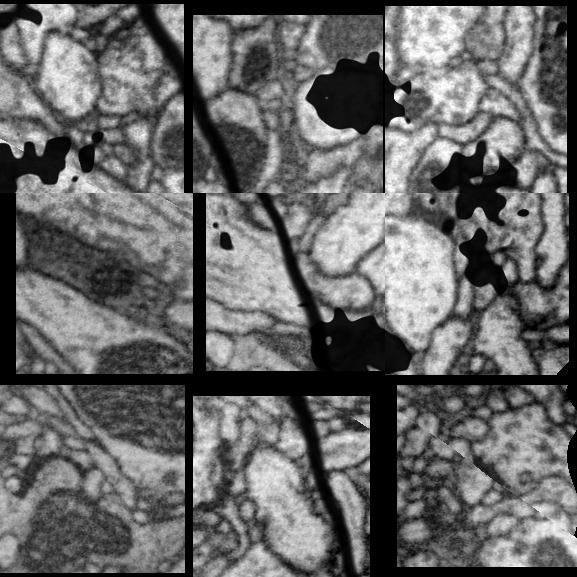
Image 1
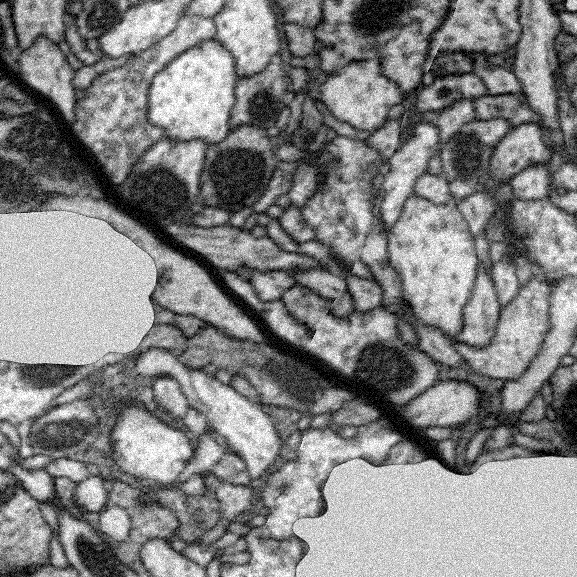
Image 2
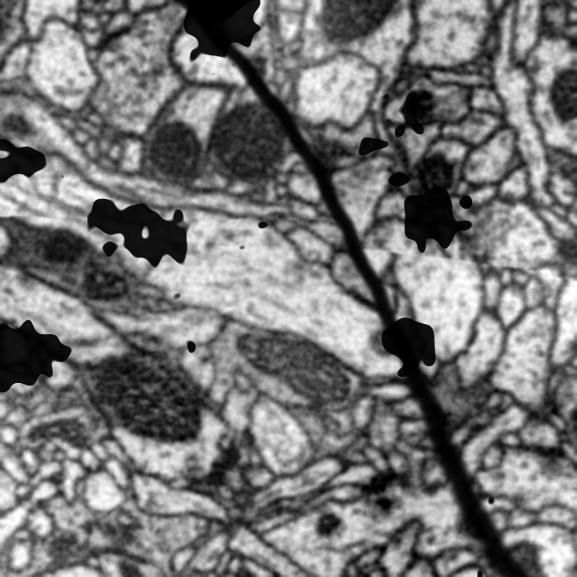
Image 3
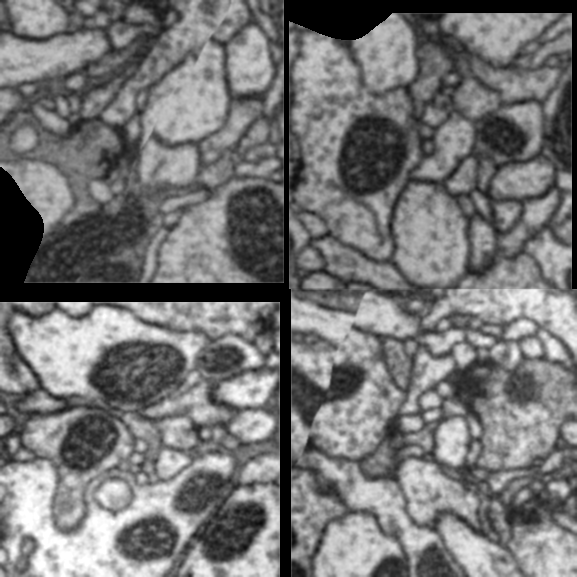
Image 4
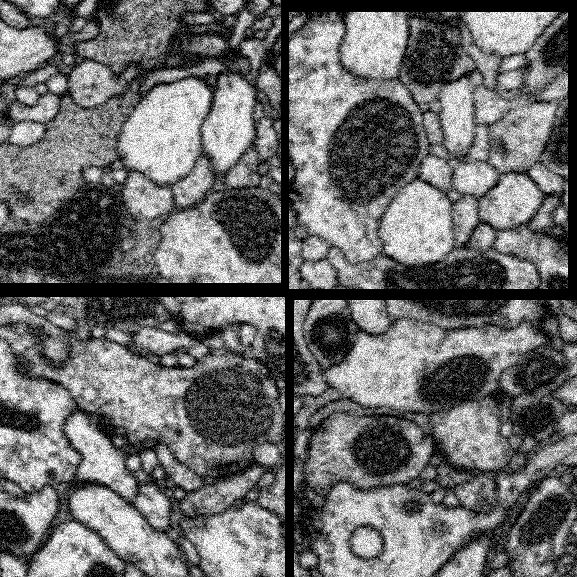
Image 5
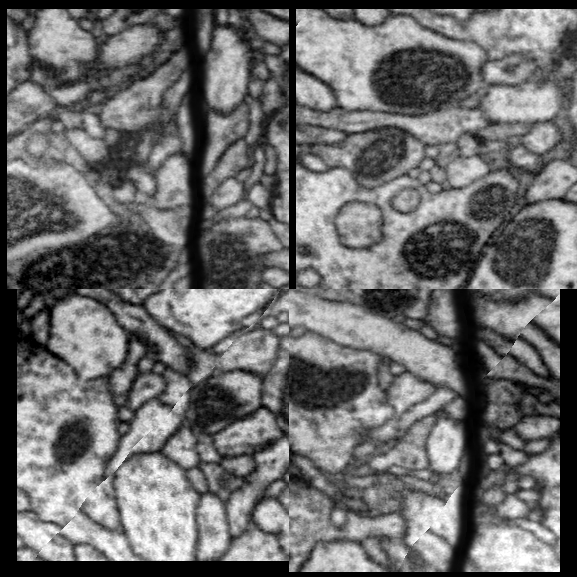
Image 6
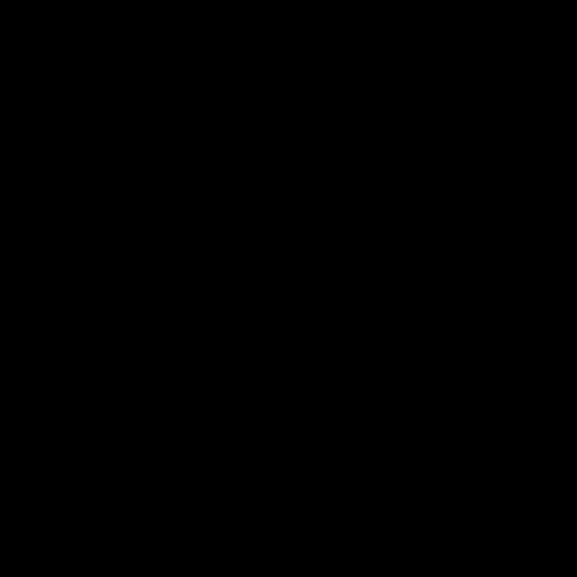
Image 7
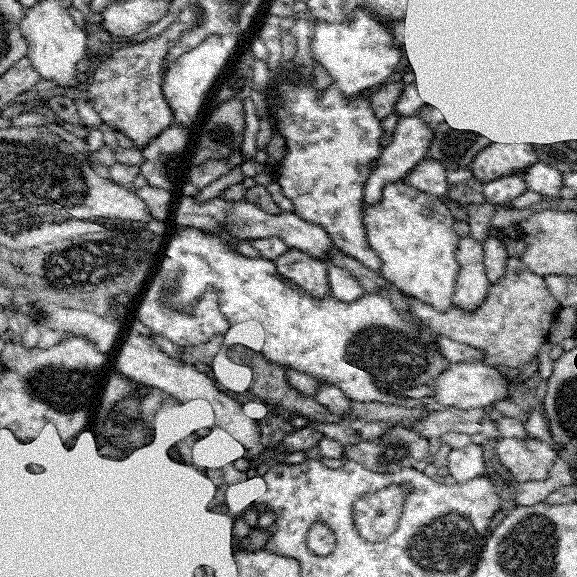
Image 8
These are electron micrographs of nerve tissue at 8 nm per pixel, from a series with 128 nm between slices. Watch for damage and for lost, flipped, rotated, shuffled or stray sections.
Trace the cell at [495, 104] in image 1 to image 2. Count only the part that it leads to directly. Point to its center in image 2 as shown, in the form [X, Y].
[499, 81]

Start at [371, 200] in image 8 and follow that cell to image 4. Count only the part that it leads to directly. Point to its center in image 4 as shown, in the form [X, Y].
[454, 140]

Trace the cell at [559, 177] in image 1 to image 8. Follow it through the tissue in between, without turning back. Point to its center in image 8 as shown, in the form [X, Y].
[545, 180]

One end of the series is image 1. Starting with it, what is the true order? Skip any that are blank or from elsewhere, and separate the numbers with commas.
1, 3, 2, 8, 6, 4, 5

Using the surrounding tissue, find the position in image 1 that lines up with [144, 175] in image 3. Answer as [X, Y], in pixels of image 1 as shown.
[145, 174]

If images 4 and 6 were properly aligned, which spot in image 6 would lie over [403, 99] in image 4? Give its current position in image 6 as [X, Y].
[109, 379]

